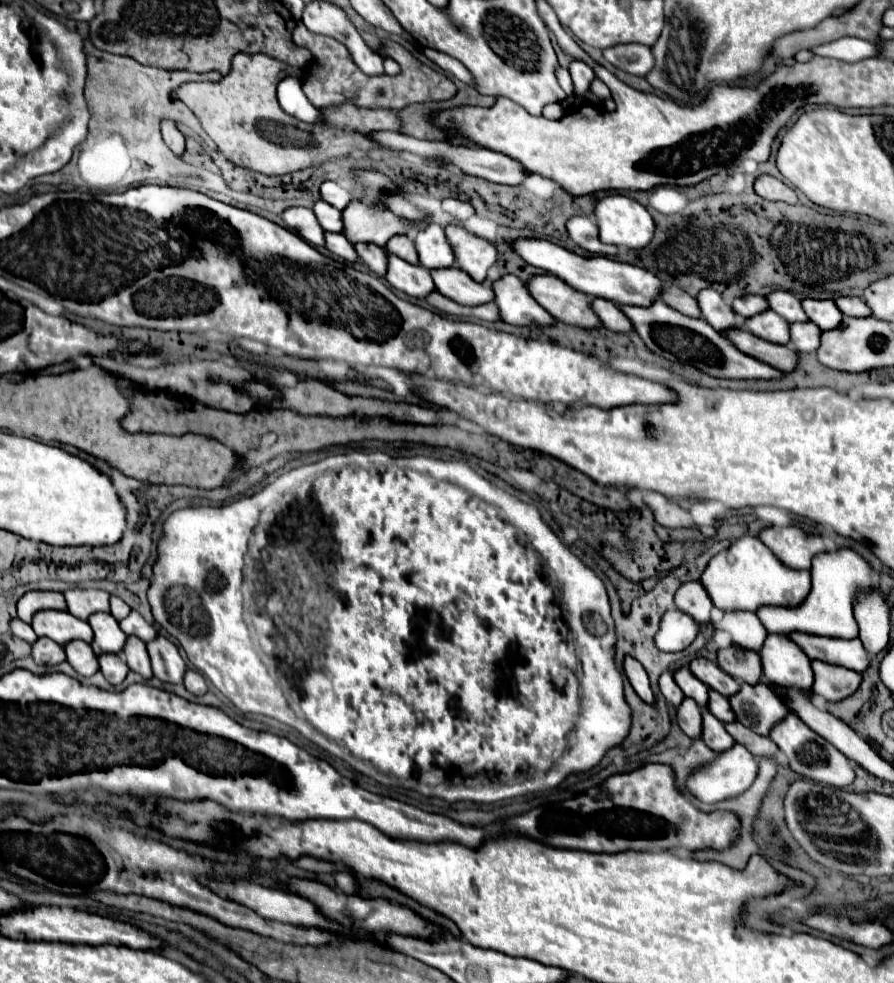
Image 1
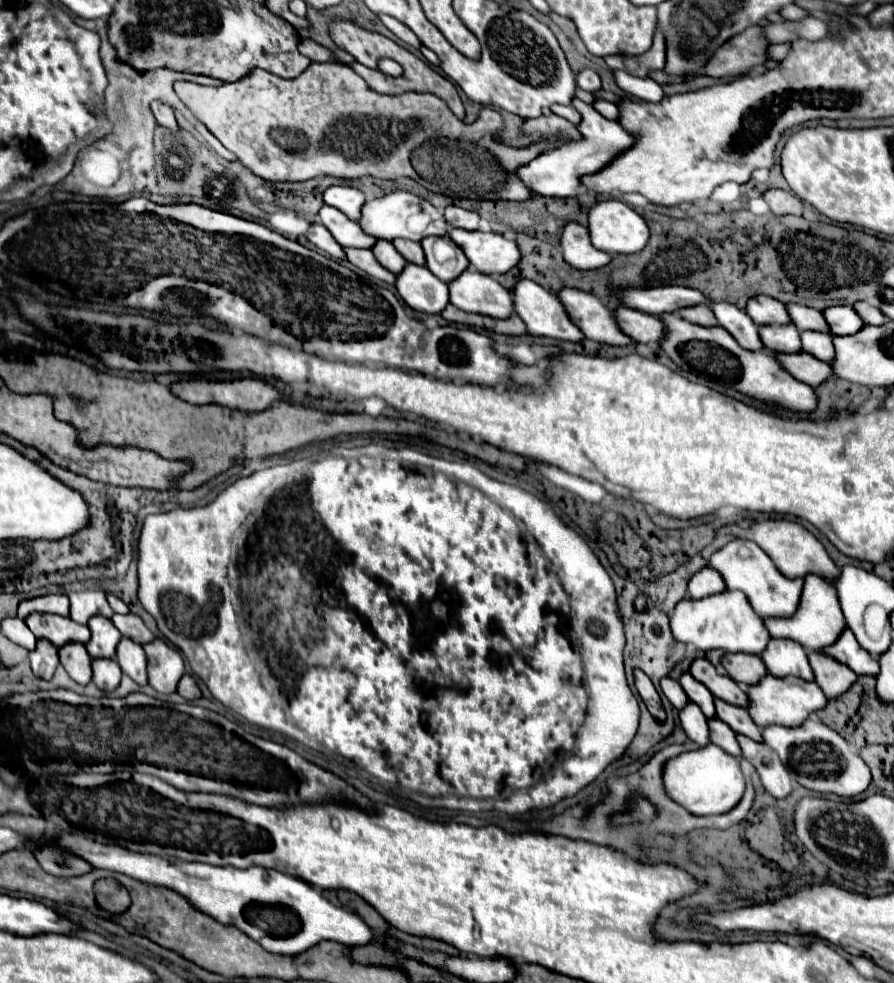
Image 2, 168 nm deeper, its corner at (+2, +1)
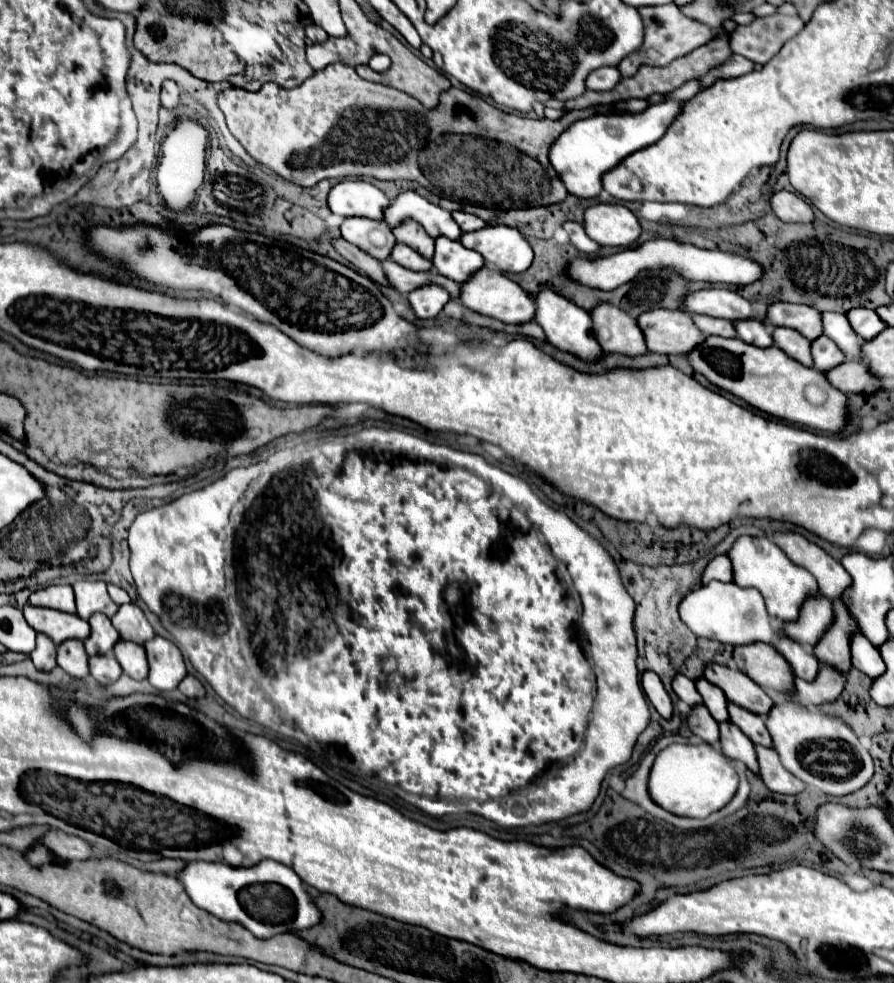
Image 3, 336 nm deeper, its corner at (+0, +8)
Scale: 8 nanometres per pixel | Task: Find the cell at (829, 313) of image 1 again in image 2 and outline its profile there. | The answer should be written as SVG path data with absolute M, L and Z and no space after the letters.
M831 306L831 308L825 308L823 310L823 318L825 318L827 326L829 326L829 332L837 334L837 336L855 334L865 324L851 306Z

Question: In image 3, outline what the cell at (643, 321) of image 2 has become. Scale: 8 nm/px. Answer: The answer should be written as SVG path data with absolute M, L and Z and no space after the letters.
M651 309L643 315L639 315L639 327L645 335L647 341L647 349L659 355L687 355L691 353L695 347L699 347L699 343L703 343L703 335L701 331L695 327L693 319L689 313L685 311L669 311L669 309Z

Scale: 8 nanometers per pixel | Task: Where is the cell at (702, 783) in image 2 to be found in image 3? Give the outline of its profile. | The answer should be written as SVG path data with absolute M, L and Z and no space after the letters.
M669 745L657 753L651 773L649 773L649 795L665 811L679 817L697 817L703 819L713 811L725 807L739 785L735 769L729 765L729 759L717 753L711 745Z

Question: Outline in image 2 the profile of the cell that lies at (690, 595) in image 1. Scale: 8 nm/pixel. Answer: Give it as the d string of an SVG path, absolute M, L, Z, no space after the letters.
M703 568L699 570L691 580L689 580L689 586L687 586L687 592L689 592L689 598L705 598L709 594L721 594L725 590L725 582L723 578L711 570L711 568Z

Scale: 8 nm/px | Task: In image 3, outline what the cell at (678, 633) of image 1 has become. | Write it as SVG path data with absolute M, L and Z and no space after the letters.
M711 581L709 585L703 585L681 601L679 615L697 637L715 639L729 645L747 645L755 641L773 643L773 639L777 637L775 623L765 611L761 593L757 589L743 589L735 583Z

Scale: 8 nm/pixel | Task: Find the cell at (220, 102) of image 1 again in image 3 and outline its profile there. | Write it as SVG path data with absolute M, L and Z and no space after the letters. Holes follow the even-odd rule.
M333 63L321 71L315 71L303 85L295 89L283 89L275 83L265 83L255 93L231 87L219 95L219 107L227 117L229 131L237 137L245 151L255 161L261 161L277 175L295 185L313 187L319 181L331 177L373 177L381 181L409 179L417 181L439 197L461 203L487 205L489 209L523 209L523 201L531 207L545 207L565 201L569 193L563 187L563 181L559 179L559 175L555 175L557 183L561 183L559 187L551 177L553 167L549 165L549 149L571 123L601 113L599 109L589 107L581 111L569 111L557 121L531 119L515 113L505 113L485 103L481 97L453 87L441 93L439 105L433 111L427 111L421 103L417 103L417 99L405 95L399 89L365 81L355 73L353 67L345 67L343 63ZM469 105L473 133L449 133L453 131L453 119L459 115L459 107Z

